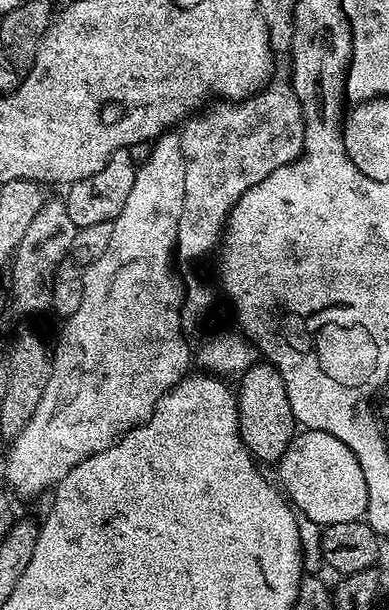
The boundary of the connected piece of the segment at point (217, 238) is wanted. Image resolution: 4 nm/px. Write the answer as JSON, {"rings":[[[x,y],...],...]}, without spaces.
{"rings":[[[276,79],[266,83],[258,94],[251,95],[248,99],[217,101],[217,104],[214,102],[200,112],[201,119],[190,118],[180,128],[181,155],[185,159],[185,196],[183,213],[177,222],[175,255],[178,260],[197,259],[200,255],[207,254],[213,246],[216,248],[222,242],[229,212],[243,197],[243,193],[259,185],[259,181],[275,173],[275,169],[294,163],[304,152],[305,115],[301,111],[301,102],[297,100],[292,82],[285,80],[284,83],[283,80]]]}

